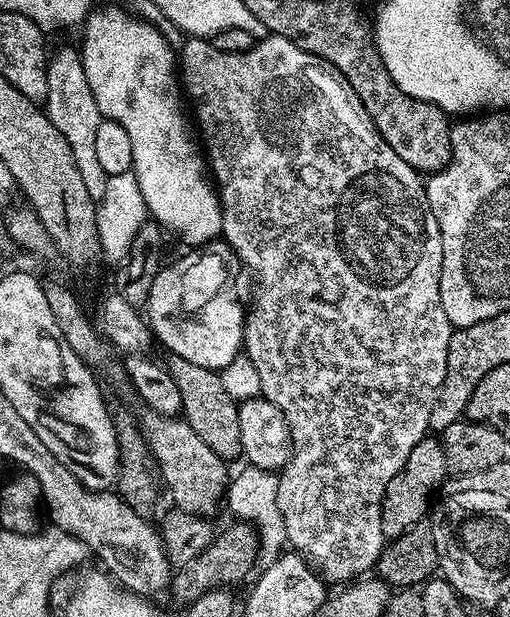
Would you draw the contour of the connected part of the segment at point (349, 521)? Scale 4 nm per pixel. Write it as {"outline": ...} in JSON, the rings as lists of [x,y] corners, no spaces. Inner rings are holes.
{"outline":[[[272,34],[256,41],[252,47],[241,53],[225,53],[217,49],[211,39],[187,37],[182,41],[183,48],[178,48],[177,51],[181,87],[190,106],[191,103],[195,106],[193,119],[205,148],[210,174],[217,184],[219,204],[223,207],[222,238],[233,249],[242,270],[248,271],[255,282],[255,300],[249,303],[243,325],[243,351],[249,361],[257,365],[257,373],[261,376],[262,398],[279,406],[281,413],[285,413],[285,421],[291,430],[291,461],[279,475],[277,509],[281,509],[281,517],[285,521],[288,544],[328,584],[343,585],[356,577],[366,576],[383,552],[383,494],[389,481],[393,481],[393,477],[397,477],[397,473],[405,465],[405,457],[409,457],[413,445],[417,445],[417,441],[428,434],[429,409],[445,377],[453,328],[441,305],[439,274],[443,254],[437,217],[433,217],[427,204],[427,188],[420,172],[401,161],[401,157],[397,157],[397,153],[389,149],[367,111],[359,103],[359,98],[316,55],[301,49],[292,39]]]}

